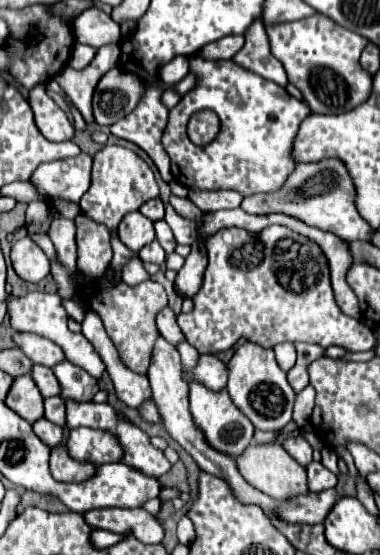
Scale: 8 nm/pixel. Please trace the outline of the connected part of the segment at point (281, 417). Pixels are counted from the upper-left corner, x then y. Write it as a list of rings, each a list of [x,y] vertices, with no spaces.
[[[249,341],[241,343],[229,361],[227,393],[231,401],[249,417],[255,429],[261,429],[261,431],[283,429],[291,421],[295,393],[287,383],[285,371],[281,371],[277,365],[273,349],[263,349]]]

